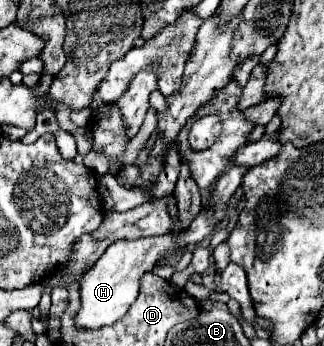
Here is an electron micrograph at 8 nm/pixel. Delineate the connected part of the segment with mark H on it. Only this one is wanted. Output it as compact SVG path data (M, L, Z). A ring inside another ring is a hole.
M232 166L228 168L216 182L216 190L212 196L212 202L216 202L218 210L214 214L212 220L208 220L207 212L203 209L192 221L188 230L182 230L178 234L172 234L172 238L158 238L158 236L148 236L148 238L136 238L136 240L116 240L108 246L108 250L104 252L102 258L98 258L98 262L86 272L86 276L80 282L80 298L82 298L82 306L76 314L76 322L80 328L102 328L102 326L110 326L114 324L128 308L130 304L136 300L138 296L138 286L140 286L140 278L144 272L152 270L152 266L164 256L164 252L182 252L186 246L190 244L200 244L214 228L216 222L220 222L224 218L224 208L228 204L228 200L232 198L232 194L236 192L236 188L242 184L244 174L248 172L248 166Z

